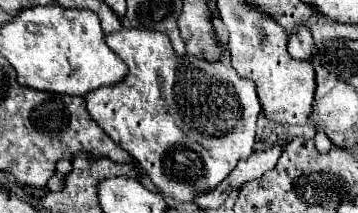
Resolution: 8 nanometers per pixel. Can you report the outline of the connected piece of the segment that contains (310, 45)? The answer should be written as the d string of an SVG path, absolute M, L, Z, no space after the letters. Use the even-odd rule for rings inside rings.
M298 27L294 35L288 35L288 53L294 59L308 61L314 55L314 49L316 49L316 43L314 43L314 37L308 29Z

